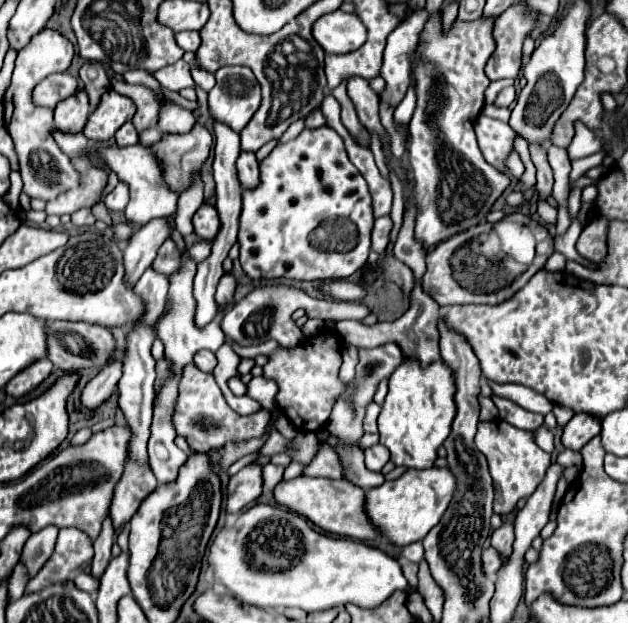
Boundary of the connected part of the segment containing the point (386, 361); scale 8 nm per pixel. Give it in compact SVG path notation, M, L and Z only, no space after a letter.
M386 343L382 347L376 349L360 349L360 361L356 365L356 377L352 383L346 383L346 391L342 391L342 395L336 399L334 407L332 407L332 415L328 421L328 431L338 439L338 445L334 447L340 459L340 465L344 469L344 479L348 483L354 483L362 489L370 489L370 487L378 487L384 483L384 475L382 473L372 473L370 469L366 469L364 465L364 449L358 445L358 441L362 439L364 431L362 431L362 417L366 415L366 407L372 403L372 397L376 393L376 387L380 381L388 379L396 367L400 367L404 361L400 349L394 343Z

